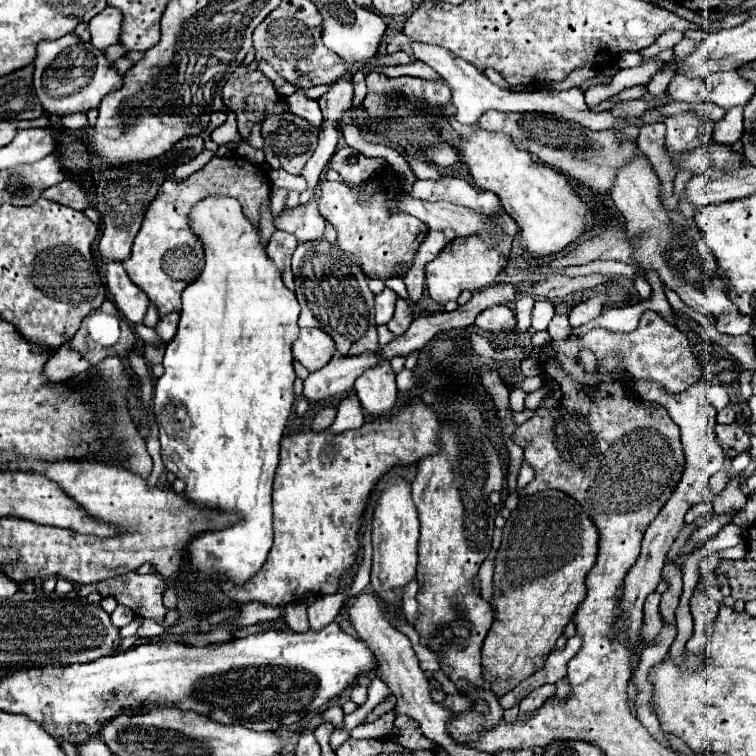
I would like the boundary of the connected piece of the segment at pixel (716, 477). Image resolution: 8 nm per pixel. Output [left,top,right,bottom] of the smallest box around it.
[709,470,730,495]

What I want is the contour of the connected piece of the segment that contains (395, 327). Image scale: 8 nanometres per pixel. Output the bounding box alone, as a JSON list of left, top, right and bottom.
[388,298,414,336]

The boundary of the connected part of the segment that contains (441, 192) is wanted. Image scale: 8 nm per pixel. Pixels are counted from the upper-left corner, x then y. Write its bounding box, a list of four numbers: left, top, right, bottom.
[410,176,502,214]

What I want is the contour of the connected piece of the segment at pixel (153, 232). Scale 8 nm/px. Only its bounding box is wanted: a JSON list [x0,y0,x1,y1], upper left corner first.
[122,156,270,316]

